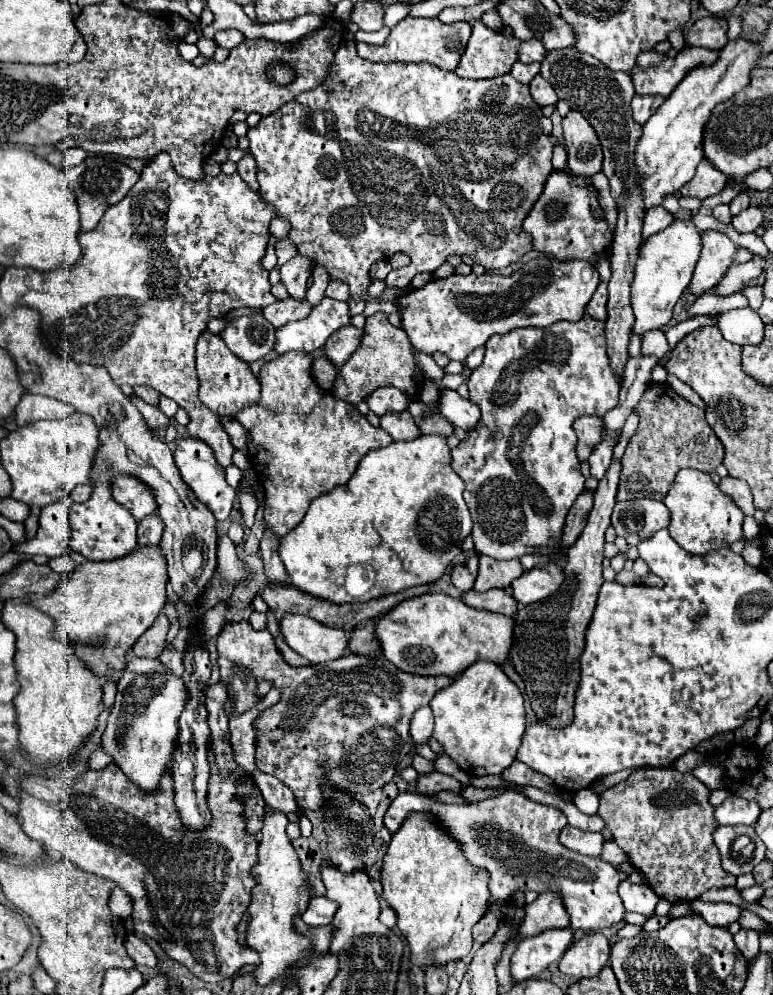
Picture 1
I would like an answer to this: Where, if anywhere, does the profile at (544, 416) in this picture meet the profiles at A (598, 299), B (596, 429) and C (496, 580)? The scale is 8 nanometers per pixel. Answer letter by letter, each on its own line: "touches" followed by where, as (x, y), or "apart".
A: touches (594, 318)
B: touches (576, 435)
C: touches (499, 559)

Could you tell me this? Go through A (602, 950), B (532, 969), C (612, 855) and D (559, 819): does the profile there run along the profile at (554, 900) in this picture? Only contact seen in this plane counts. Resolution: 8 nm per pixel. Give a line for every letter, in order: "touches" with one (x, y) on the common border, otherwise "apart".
A: apart
B: touches (543, 930)
C: apart
D: touches (562, 902)

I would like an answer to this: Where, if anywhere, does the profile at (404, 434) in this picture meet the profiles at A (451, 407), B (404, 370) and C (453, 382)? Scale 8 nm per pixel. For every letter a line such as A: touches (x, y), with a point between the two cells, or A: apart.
A: apart
B: apart
C: apart

